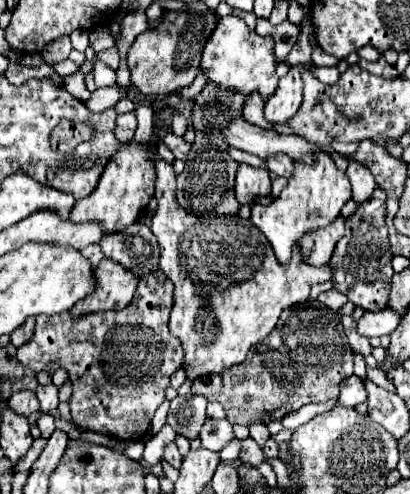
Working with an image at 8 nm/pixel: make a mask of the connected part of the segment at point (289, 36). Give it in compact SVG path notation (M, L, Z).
M258 18L256 22L256 32L260 36L272 35L275 40L274 54L278 61L284 61L290 50L293 48L300 34L300 23L290 23L285 20L278 26L270 26L268 18Z

